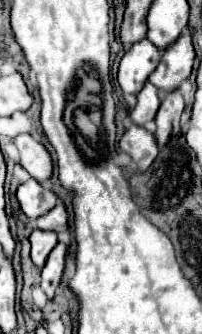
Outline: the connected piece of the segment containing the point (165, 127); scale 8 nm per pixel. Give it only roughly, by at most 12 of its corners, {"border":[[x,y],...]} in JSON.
{"border":[[180,89],[162,95],[156,139],[162,147],[180,131],[184,97]]}

